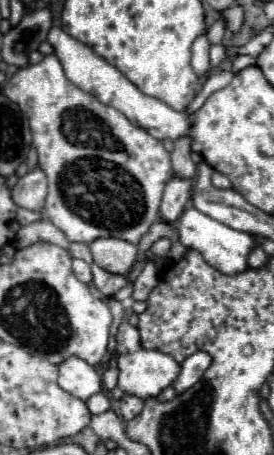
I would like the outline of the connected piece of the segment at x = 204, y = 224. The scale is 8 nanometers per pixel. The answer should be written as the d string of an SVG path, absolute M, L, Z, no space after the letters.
M188 208L182 212L182 216L176 222L178 234L180 234L180 242L186 248L194 248L198 250L206 262L210 262L210 266L214 266L216 270L222 270L222 274L238 274L246 268L246 254L256 246L254 238L246 232L234 230L222 222L212 220L210 216L198 212L196 208Z

